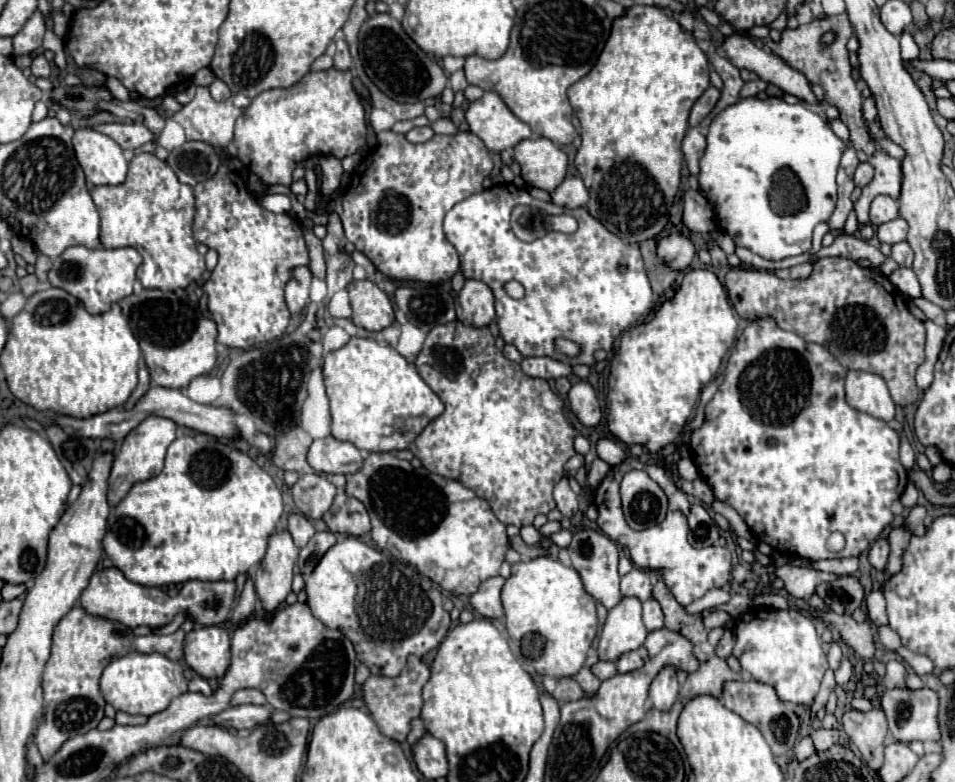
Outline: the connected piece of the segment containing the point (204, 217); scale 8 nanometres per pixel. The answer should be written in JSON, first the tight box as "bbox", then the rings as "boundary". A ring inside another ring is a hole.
{"bbox":[193,162,309,350],"boundary":[[[221,162],[221,168],[217,170],[215,178],[209,178],[207,182],[195,186],[195,200],[197,200],[197,212],[193,222],[193,238],[195,242],[213,248],[219,254],[219,262],[215,270],[211,272],[209,280],[203,284],[203,292],[209,298],[207,306],[211,318],[217,322],[217,330],[219,330],[217,342],[227,348],[247,350],[261,342],[279,338],[289,324],[289,310],[283,296],[287,278],[291,278],[291,270],[295,266],[309,264],[309,252],[303,240],[301,224],[291,214],[275,214],[263,210],[257,198],[249,194],[245,184],[229,170],[225,162]]]}

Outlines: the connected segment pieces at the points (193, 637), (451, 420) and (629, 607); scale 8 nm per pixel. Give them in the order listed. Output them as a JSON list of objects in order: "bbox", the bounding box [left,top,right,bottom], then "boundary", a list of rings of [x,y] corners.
[{"bbox":[183,626,231,678],"boundary":[[[221,626],[193,628],[185,634],[183,658],[201,678],[223,678],[231,662],[229,634]]]},{"bbox":[409,320,577,528],"boundary":[[[459,320],[435,326],[427,334],[415,366],[425,384],[445,404],[445,412],[429,422],[409,446],[423,466],[443,478],[461,480],[463,486],[475,490],[479,498],[489,502],[493,514],[503,524],[515,524],[521,528],[533,524],[537,514],[553,510],[553,486],[563,478],[563,466],[575,454],[573,440],[577,430],[563,418],[563,400],[553,392],[549,382],[543,378],[529,378],[517,362],[511,364],[503,352],[497,350],[495,338],[487,328],[465,326]]]},{"bbox":[599,598,647,662],"boundary":[[[623,598],[609,610],[601,638],[599,660],[617,662],[621,654],[637,650],[647,638],[647,630],[641,620],[641,602],[637,598]]]}]

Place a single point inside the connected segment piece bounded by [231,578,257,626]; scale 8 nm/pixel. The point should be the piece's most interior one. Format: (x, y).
(247, 604)

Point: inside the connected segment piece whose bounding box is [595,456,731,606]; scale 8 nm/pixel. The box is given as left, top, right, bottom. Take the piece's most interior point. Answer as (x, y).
(689, 572)

